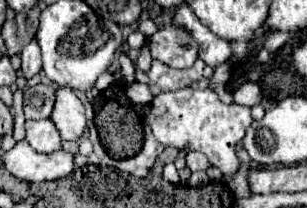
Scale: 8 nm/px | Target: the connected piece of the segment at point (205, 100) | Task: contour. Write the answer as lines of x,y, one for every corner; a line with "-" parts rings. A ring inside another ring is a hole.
182,87
178,91
160,93
154,97
150,113
146,115
146,123
152,129
156,141
164,147
200,151
208,157
210,165
218,167
224,175
232,175
238,169
236,143
244,137
246,129
252,123
250,107
244,105
224,105
220,97
212,89
192,89

